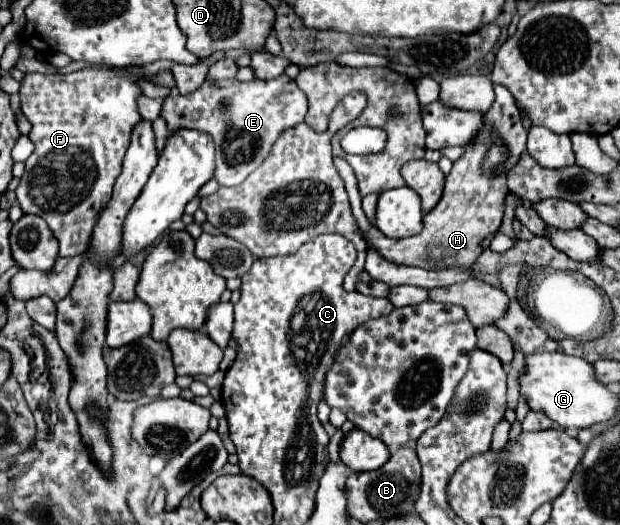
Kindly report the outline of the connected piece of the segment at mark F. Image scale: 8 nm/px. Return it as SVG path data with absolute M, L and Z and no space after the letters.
M92 68L90 70L78 70L72 74L24 74L24 80L20 82L20 100L22 100L20 108L22 108L24 116L28 118L28 122L32 124L30 140L34 142L34 152L26 160L26 172L24 172L20 186L16 190L16 198L18 198L18 204L24 210L24 214L38 214L46 220L46 224L50 226L50 230L54 232L54 236L60 242L60 256L76 256L78 252L86 252L86 248L92 242L94 226L96 226L102 210L108 206L114 182L120 176L122 160L124 160L124 154L126 154L128 144L130 144L130 132L132 132L134 124L140 120L140 114L136 108L138 94L140 94L140 88L136 84L136 76L132 76L128 72L110 72L110 70L92 70Z

